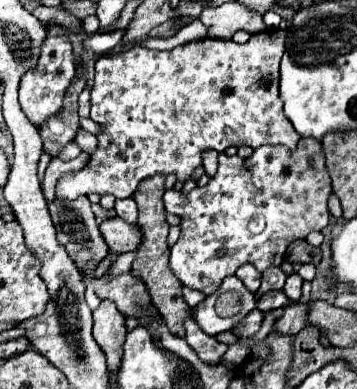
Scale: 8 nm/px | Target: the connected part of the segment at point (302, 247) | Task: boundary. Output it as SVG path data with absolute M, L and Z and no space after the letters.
M297 240L289 246L287 250L287 260L293 264L315 264L319 266L321 262L321 248L315 248L311 244L307 244L305 240Z

